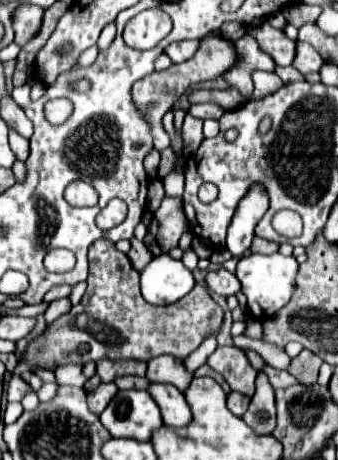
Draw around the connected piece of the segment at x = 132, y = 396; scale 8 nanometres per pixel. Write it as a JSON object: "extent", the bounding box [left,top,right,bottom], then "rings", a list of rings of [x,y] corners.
{"extent":[101,390,163,440],"rings":[[[121,390],[113,396],[105,412],[101,414],[103,426],[109,430],[113,438],[133,438],[133,440],[149,440],[151,432],[163,424],[161,412],[153,398],[145,390]]]}

